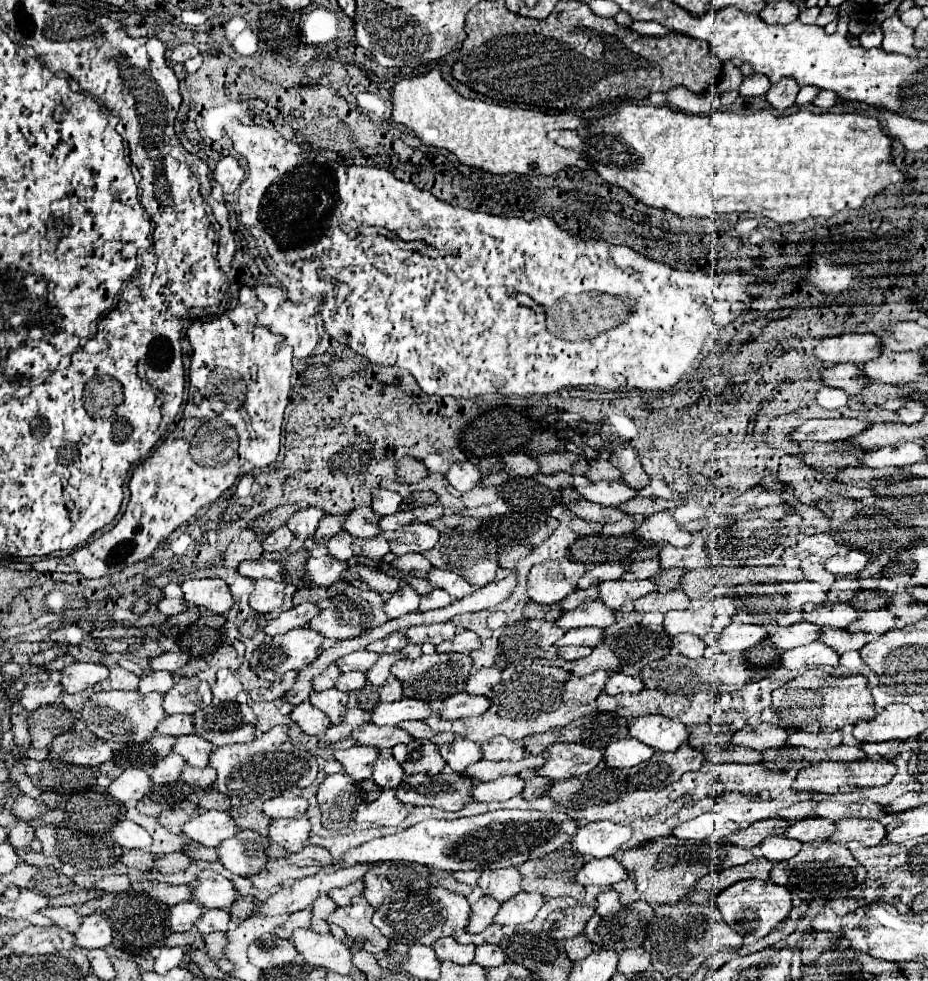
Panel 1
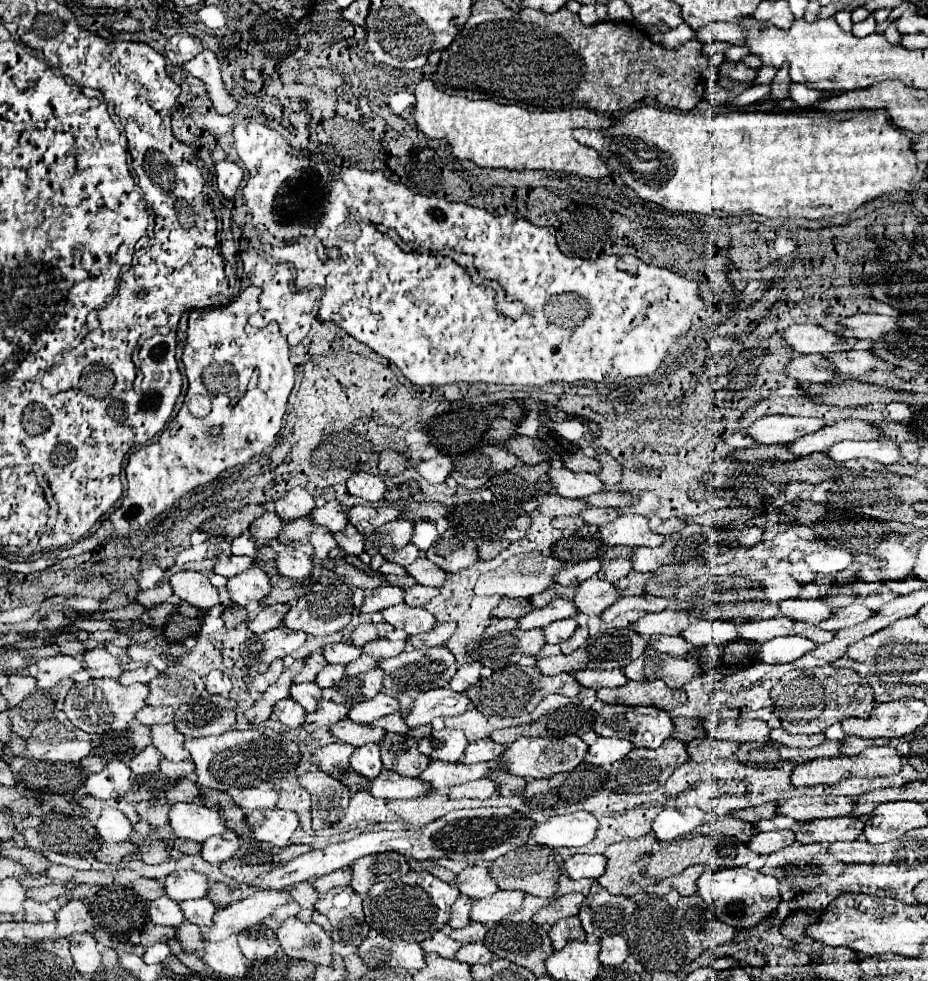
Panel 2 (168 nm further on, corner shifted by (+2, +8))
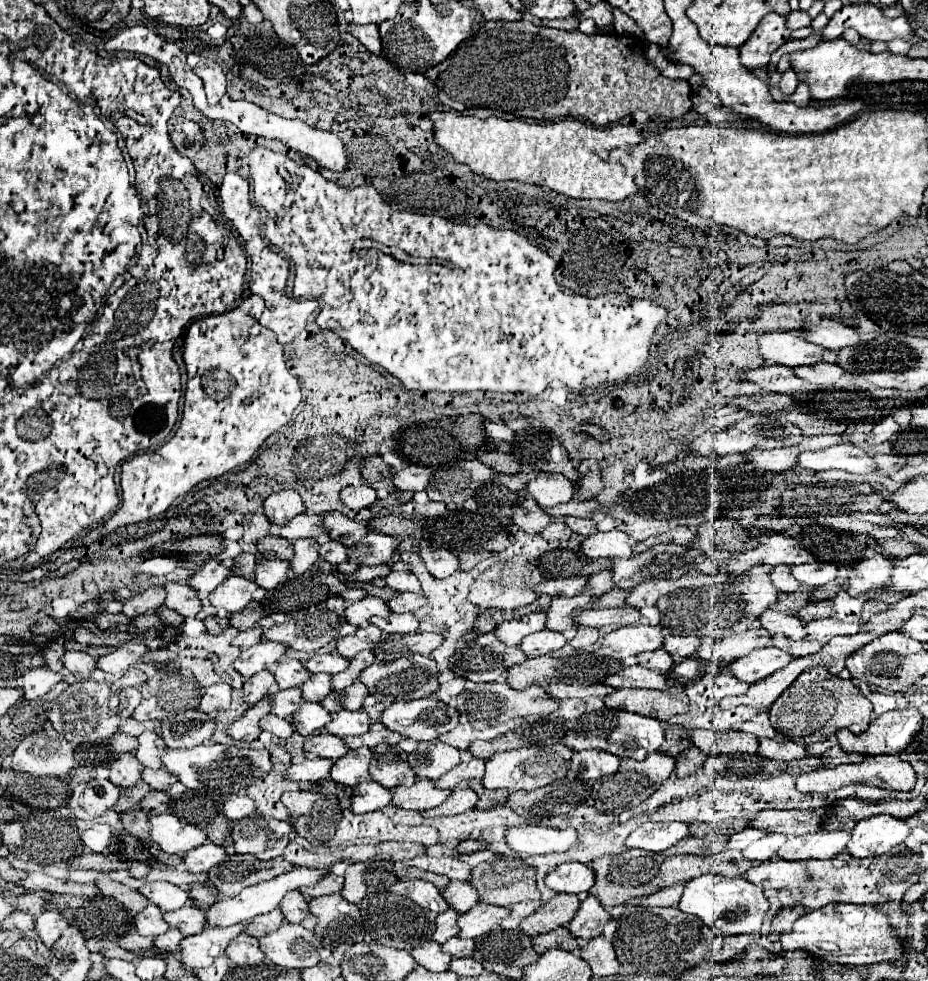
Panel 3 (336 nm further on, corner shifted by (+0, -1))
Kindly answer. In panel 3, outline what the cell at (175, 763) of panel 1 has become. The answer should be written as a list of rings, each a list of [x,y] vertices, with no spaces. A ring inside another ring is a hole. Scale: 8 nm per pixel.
[[[122,754],[112,766],[110,766],[110,780],[120,788],[130,788],[138,780],[142,780],[144,766],[134,758],[134,754]]]

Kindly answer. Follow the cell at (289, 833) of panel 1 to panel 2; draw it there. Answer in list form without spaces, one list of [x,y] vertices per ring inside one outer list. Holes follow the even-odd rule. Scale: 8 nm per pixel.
[[[260,809],[246,815],[246,825],[256,841],[268,841],[276,847],[286,847],[298,827],[298,815],[282,809]]]

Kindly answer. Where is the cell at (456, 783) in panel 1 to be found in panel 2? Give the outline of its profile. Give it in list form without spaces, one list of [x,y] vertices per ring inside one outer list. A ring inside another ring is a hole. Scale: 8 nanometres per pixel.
[[[382,769],[382,773],[370,781],[368,793],[382,799],[416,799],[428,793],[428,785],[418,779],[400,777],[398,773]]]

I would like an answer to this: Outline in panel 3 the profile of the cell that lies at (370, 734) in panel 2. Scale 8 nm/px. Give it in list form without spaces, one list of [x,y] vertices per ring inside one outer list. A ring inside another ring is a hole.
[[[316,734],[316,736],[308,736],[304,750],[320,756],[320,758],[330,758],[330,760],[338,760],[342,756],[346,756],[350,752],[350,748],[346,746],[346,742],[334,734]]]

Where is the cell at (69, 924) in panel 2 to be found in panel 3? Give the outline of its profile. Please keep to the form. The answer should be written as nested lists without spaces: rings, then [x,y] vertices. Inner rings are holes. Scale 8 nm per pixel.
[[[42,912],[36,916],[36,932],[46,944],[54,944],[66,930],[70,922],[60,912]]]

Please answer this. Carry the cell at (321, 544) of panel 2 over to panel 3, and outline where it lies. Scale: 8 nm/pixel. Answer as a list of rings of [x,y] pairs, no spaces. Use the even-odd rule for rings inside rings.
[[[304,538],[304,540],[296,540],[294,542],[294,558],[292,558],[292,570],[296,574],[304,574],[306,570],[310,570],[314,566],[314,562],[318,562],[320,554],[318,554],[320,546],[316,540],[312,538]]]

